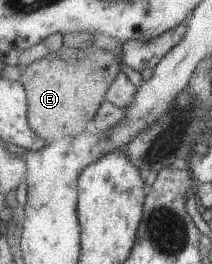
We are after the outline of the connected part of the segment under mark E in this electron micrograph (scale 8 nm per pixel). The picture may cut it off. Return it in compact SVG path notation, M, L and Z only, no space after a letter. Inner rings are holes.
M94 44L83 49L62 46L22 68L20 81L27 93L28 121L47 145L86 130L88 121L95 116L110 84L120 72L118 60L112 52Z

